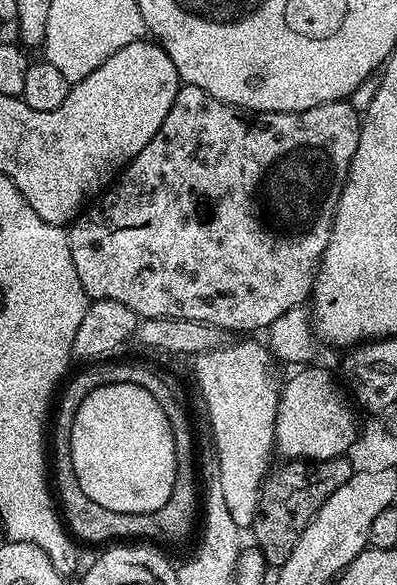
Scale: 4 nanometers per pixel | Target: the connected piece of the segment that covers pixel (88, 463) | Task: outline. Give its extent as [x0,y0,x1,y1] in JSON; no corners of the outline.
[70,384,178,514]

